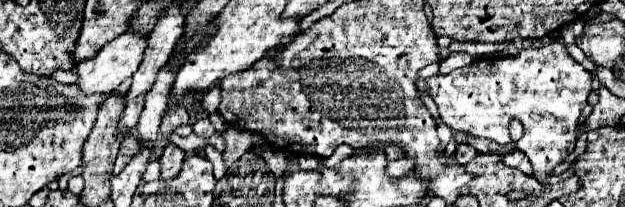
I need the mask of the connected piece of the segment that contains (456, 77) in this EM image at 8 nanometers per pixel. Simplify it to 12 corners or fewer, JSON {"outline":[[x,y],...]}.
{"outline":[[562,40],[426,78],[452,130],[534,178],[574,152],[592,74]]}

